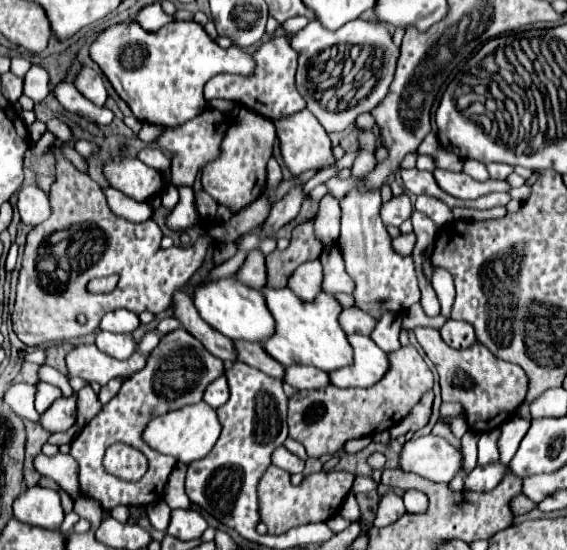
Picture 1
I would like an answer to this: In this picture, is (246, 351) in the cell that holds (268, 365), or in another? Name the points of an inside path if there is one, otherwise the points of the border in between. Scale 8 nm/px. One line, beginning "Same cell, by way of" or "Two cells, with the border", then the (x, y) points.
Same cell, by way of (256, 360)

